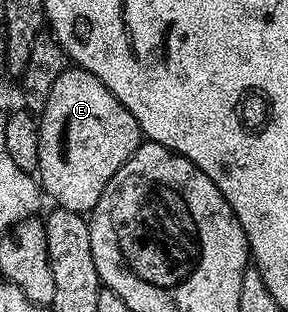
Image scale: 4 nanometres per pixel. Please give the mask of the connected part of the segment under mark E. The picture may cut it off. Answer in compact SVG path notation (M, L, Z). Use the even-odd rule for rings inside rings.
M74 65L57 77L38 121L38 182L54 206L80 213L89 213L95 208L113 173L133 157L145 139L133 113L129 113L93 73Z

